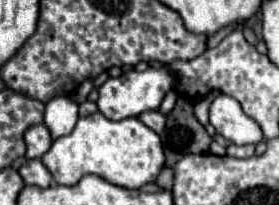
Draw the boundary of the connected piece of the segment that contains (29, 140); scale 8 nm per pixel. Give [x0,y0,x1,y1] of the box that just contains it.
[24,124,52,160]

